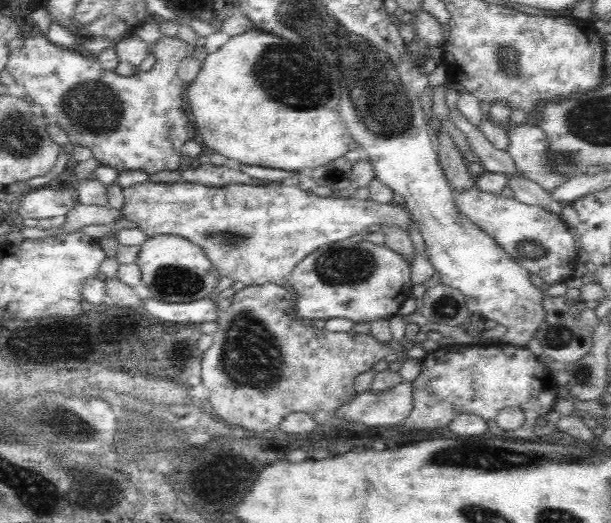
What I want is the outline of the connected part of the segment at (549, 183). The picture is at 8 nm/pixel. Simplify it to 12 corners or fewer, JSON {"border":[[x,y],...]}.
{"border":[[532,119],[506,124],[506,150],[549,192],[567,177],[549,171],[546,137]]}

